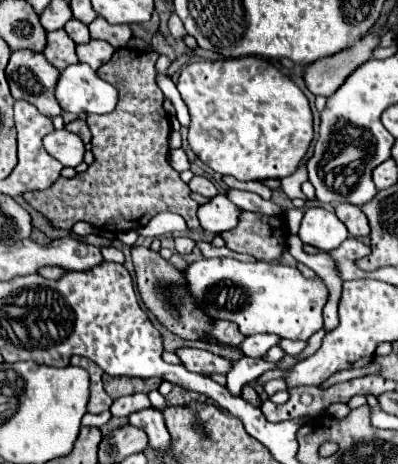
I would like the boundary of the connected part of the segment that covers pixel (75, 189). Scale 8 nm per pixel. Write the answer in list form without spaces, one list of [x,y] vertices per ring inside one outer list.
[[[118,49],[108,65],[98,69],[98,75],[104,81],[110,81],[120,91],[120,103],[112,115],[88,115],[88,127],[92,131],[92,145],[94,145],[94,163],[88,167],[86,173],[76,175],[74,179],[60,177],[52,187],[44,191],[30,191],[22,197],[28,205],[32,205],[38,213],[42,213],[54,229],[72,229],[74,223],[86,221],[96,225],[98,229],[106,231],[130,231],[144,227],[156,213],[172,211],[184,217],[188,229],[198,229],[198,203],[190,197],[190,187],[180,179],[180,173],[172,169],[168,163],[168,135],[170,135],[170,121],[162,107],[164,95],[156,83],[156,51],[138,51],[138,49]]]

